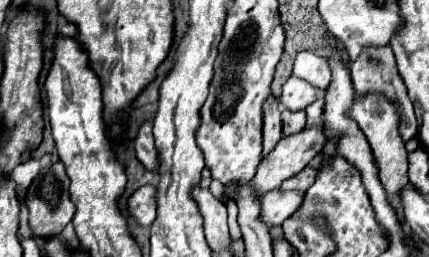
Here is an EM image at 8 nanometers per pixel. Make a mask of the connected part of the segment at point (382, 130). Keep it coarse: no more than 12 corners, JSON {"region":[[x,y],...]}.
{"region":[[369,94],[349,116],[375,152],[381,182],[401,218],[397,194],[407,184],[399,116]]}

